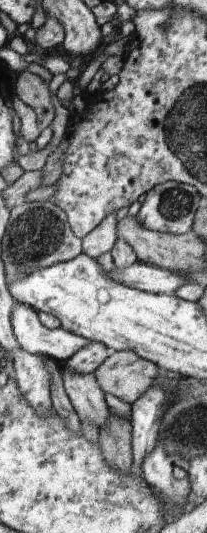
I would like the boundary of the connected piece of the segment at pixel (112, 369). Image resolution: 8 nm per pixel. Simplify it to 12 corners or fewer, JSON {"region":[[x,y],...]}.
{"region":[[132,351],[93,372],[100,389],[133,404],[161,373]]}

